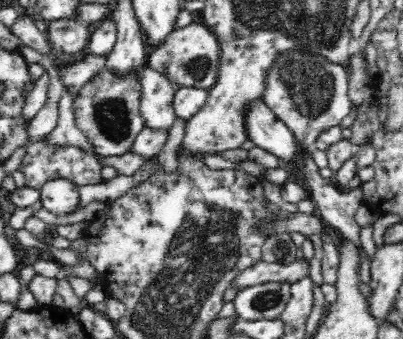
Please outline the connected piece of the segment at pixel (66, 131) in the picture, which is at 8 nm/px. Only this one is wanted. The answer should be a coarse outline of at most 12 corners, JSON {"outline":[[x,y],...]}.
{"outline":[[66,85],[57,126],[47,137],[60,145],[88,145],[75,124],[74,93]]}

